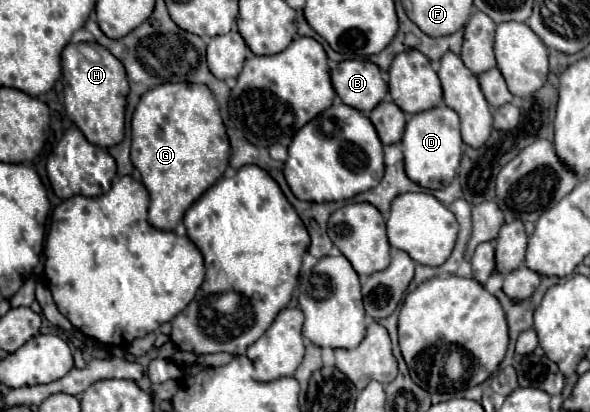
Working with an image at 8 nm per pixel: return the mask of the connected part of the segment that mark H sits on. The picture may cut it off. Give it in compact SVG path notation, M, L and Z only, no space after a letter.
M95 42L68 44L62 52L62 81L65 114L82 130L88 142L100 148L120 144L124 138L124 106L129 93L124 66Z

